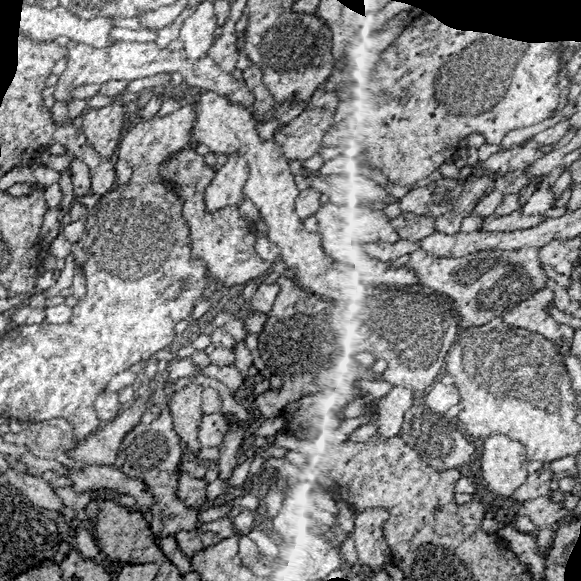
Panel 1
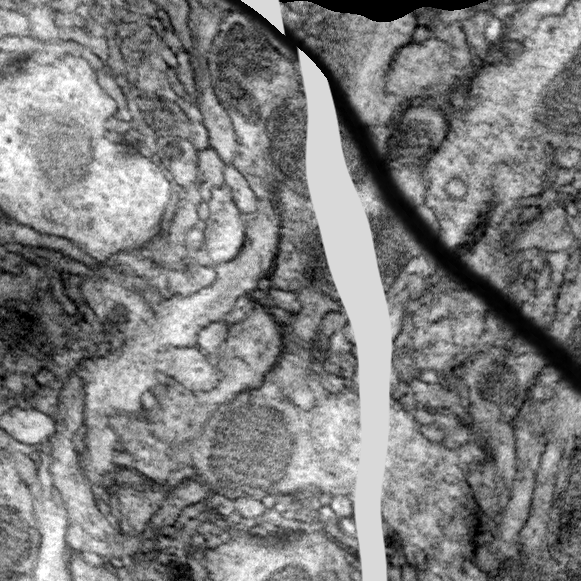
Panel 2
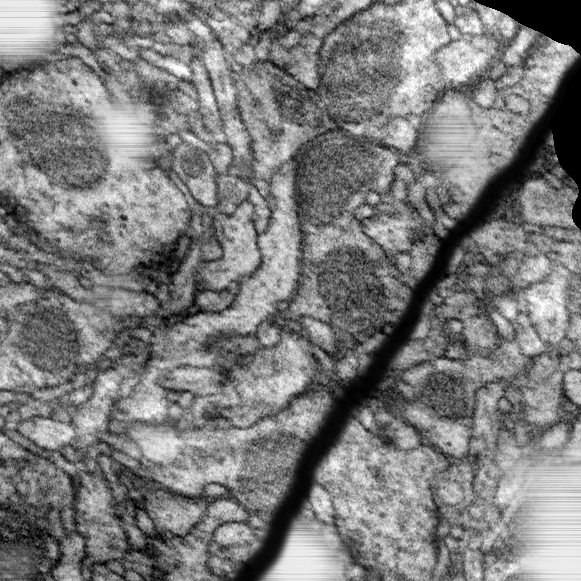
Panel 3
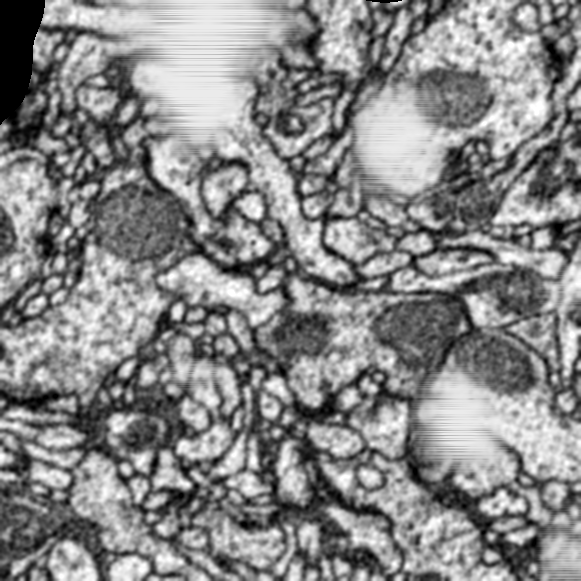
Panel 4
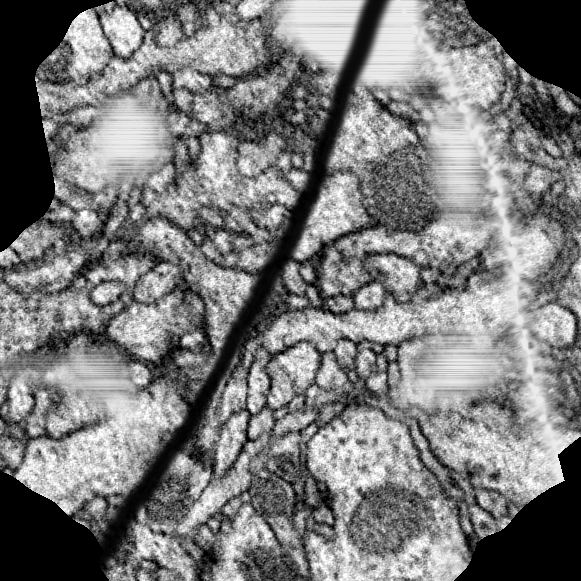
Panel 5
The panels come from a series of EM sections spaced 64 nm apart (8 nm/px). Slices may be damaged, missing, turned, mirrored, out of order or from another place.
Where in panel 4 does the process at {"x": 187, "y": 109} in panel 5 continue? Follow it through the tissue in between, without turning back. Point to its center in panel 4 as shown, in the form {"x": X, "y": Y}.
{"x": 154, "y": 500}

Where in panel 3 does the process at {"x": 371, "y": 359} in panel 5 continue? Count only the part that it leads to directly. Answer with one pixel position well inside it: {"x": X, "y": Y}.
{"x": 210, "y": 301}

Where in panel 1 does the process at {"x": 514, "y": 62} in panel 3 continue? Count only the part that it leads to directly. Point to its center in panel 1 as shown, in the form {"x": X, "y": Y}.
{"x": 524, "y": 546}

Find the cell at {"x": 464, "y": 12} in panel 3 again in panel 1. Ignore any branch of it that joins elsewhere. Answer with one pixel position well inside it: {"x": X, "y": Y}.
{"x": 537, "y": 484}

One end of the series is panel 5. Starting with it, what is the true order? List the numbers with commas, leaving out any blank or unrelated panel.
5, 4, 2, 1, 3

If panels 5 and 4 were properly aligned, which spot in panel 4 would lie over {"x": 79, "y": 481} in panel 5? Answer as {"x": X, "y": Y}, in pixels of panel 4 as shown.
{"x": 548, "y": 424}

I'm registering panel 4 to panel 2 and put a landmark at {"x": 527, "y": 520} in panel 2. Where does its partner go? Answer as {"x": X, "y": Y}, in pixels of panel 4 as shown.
{"x": 10, "y": 451}

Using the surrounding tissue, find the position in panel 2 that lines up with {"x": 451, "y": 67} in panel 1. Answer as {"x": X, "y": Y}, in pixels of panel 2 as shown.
{"x": 48, "y": 164}

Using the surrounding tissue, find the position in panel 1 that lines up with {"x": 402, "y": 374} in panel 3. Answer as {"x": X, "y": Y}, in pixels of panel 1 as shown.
{"x": 167, "y": 417}

